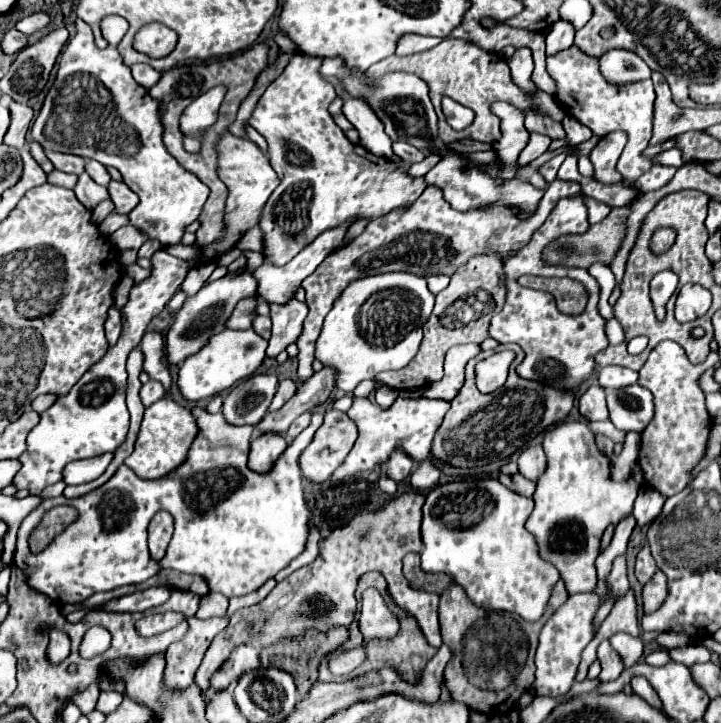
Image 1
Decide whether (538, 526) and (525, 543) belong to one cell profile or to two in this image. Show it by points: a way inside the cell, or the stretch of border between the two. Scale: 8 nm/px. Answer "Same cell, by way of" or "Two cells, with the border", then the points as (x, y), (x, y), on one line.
Two cells, with the border (533, 500), (535, 507), (532, 514), (528, 517), (525, 526), (536, 538), (540, 546), (541, 556), (547, 561)

